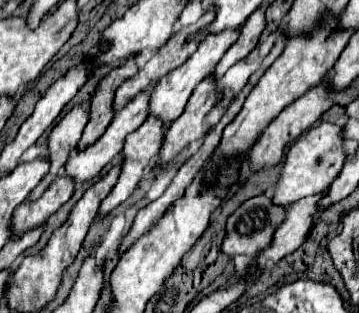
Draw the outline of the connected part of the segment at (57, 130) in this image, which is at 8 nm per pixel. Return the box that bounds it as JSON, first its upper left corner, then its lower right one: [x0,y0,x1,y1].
[30,107,88,199]

